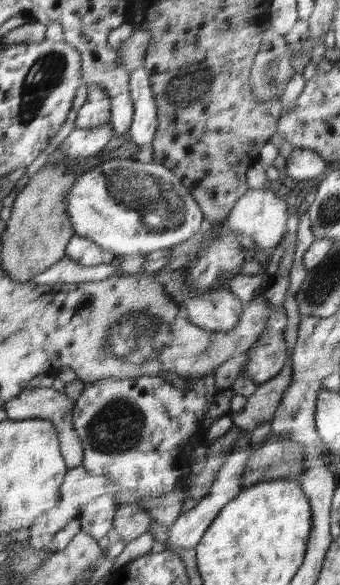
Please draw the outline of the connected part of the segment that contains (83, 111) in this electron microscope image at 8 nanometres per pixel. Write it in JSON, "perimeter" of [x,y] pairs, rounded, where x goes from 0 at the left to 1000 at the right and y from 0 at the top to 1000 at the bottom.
{"perimeter":[[[259,145],[259,162],[229,186],[221,214],[229,221],[300,217],[326,207],[326,168],[294,145]]]}

